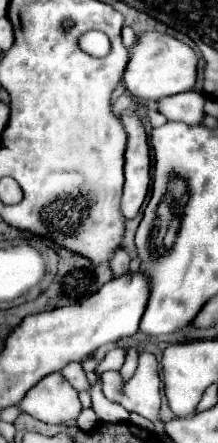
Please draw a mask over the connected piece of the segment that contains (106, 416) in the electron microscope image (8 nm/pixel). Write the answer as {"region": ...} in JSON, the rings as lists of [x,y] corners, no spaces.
{"region":[[[100,376],[94,387],[90,389],[91,408],[100,422],[122,422],[129,420],[130,413],[118,404],[112,404],[102,393],[102,382]]]}

